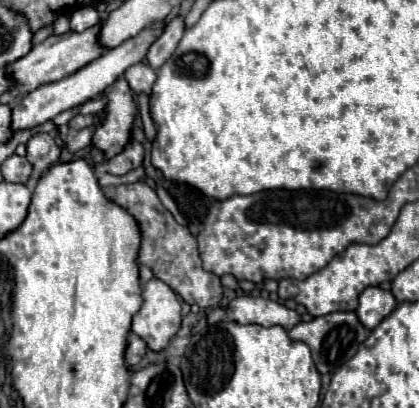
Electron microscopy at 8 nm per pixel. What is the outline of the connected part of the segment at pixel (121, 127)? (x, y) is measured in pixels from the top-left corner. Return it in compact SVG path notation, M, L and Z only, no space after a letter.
M125 78L115 80L115 82L107 88L107 92L105 92L103 96L107 98L107 104L105 104L105 108L103 108L103 112L105 112L103 118L93 116L93 114L87 114L87 116L77 114L75 118L69 120L69 126L75 128L75 130L83 130L83 128L95 126L93 140L91 140L91 142L93 142L95 148L99 148L99 150L105 154L103 160L109 160L109 158L113 158L115 154L119 154L119 152L125 148L125 144L129 142L129 138L131 138L131 126L133 126L133 120L135 120L135 116L137 116L137 104L135 104L135 100L133 100L133 92L131 92L131 88L129 88L129 84L127 84Z

